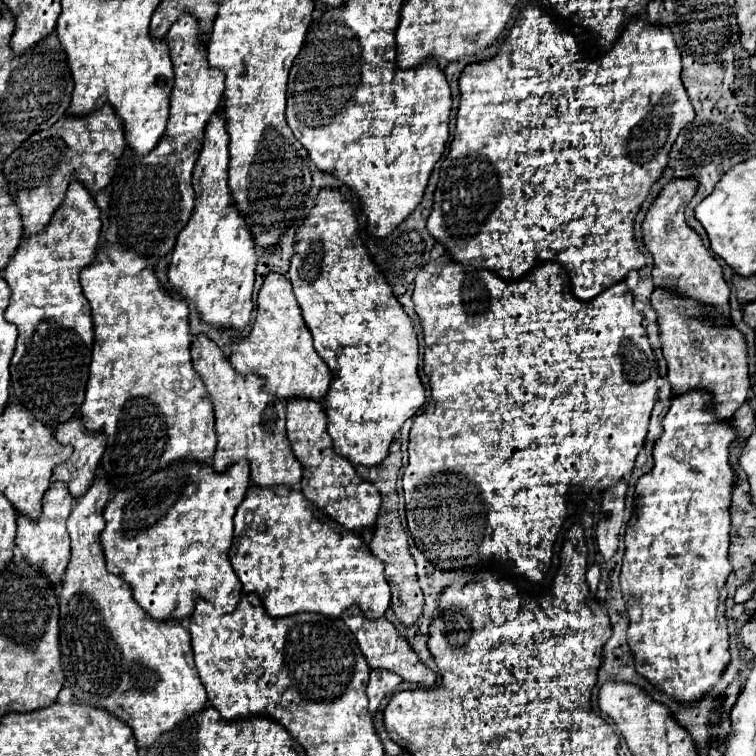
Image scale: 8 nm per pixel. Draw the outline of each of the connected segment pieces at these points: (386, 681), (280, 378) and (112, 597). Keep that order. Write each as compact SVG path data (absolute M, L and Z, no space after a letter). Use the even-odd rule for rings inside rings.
M374 669L370 671L370 683L368 683L368 699L370 699L370 713L376 713L376 709L380 707L382 699L386 695L392 695L396 691L396 687L400 685L400 677L390 673L390 671L382 671L382 669Z
M270 273L258 293L256 303L258 303L258 315L252 325L252 331L246 337L242 337L238 345L232 345L232 355L230 355L232 367L244 375L256 373L256 375L264 377L264 391L276 395L278 399L288 401L290 397L306 397L308 401L318 401L318 403L324 401L324 397L328 393L328 385L330 385L330 369L312 347L312 337L310 337L310 331L300 315L300 307L294 299L290 281L284 275Z
M102 477L90 485L88 493L74 503L68 517L68 533L72 541L72 555L62 581L60 591L60 649L62 649L62 669L66 681L78 703L106 709L108 713L122 719L132 727L138 747L152 745L156 737L180 725L188 717L204 711L208 705L206 689L200 681L198 669L194 665L190 633L182 623L174 621L154 621L142 607L132 599L130 587L118 577L106 571L104 553L100 547L100 531L104 529L102 509L108 503L108 483Z

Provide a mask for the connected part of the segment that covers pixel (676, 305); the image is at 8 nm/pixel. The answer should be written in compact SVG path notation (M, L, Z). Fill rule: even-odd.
M654 289L650 295L652 309L658 313L658 329L662 353L668 363L668 381L674 393L686 393L690 389L706 389L712 393L718 419L728 419L744 405L750 391L748 379L748 347L742 331L732 323L712 325L700 317L700 309L692 301L680 301L680 297L668 297L664 289Z

